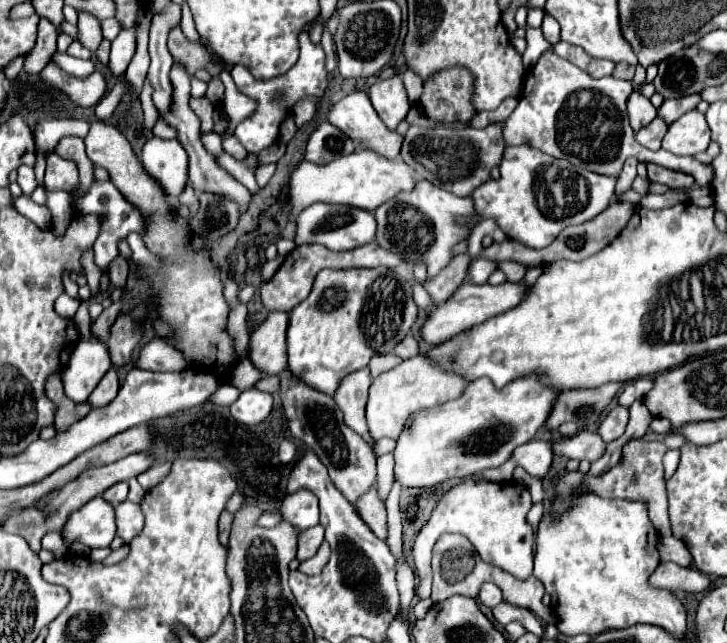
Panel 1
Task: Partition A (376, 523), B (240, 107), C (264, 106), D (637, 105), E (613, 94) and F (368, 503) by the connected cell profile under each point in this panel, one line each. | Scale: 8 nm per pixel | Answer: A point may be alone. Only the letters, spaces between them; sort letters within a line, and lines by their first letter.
A F
B
C
D
E

